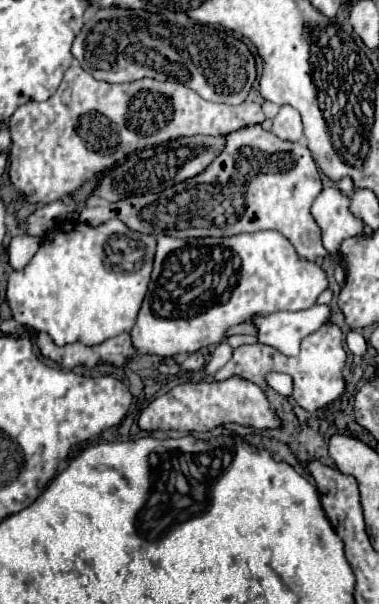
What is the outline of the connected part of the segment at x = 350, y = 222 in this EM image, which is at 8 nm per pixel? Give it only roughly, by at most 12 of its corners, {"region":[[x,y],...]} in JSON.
{"region":[[336,186],[312,204],[328,252],[362,234],[350,198]]}

